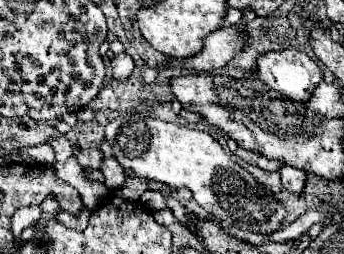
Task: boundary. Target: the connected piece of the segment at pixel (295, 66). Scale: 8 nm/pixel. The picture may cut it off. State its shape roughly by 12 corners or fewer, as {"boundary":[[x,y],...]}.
{"boundary":[[301,51],[257,57],[259,81],[299,103],[323,81]]}

